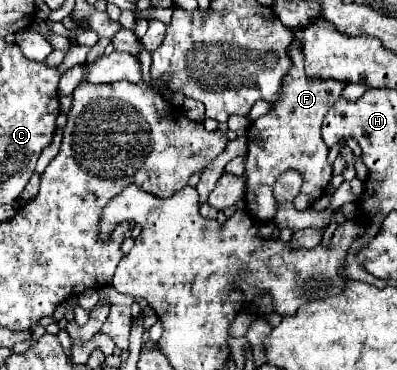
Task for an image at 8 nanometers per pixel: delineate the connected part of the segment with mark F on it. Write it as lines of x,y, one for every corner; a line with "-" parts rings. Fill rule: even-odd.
298,41
290,43
288,57
292,67
282,83
282,93
278,101
272,103
272,109
250,123
248,127
248,155
246,155
246,213
256,223
272,221
278,211
278,201
272,193
274,181
286,169
302,169
304,183
310,187
310,193
298,193
294,199
296,209
308,209
312,203
326,193
328,183
332,179
332,165
328,163
328,147
322,141
320,127
330,111
330,107
340,99
340,91
344,89
342,83
334,79
308,79
304,73
304,57
300,51

